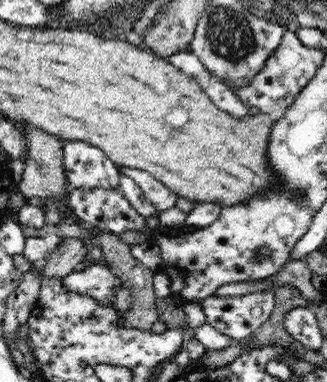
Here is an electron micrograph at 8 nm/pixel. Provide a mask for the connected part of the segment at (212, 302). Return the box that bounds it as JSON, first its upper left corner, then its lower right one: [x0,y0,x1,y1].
[192,290,275,342]

